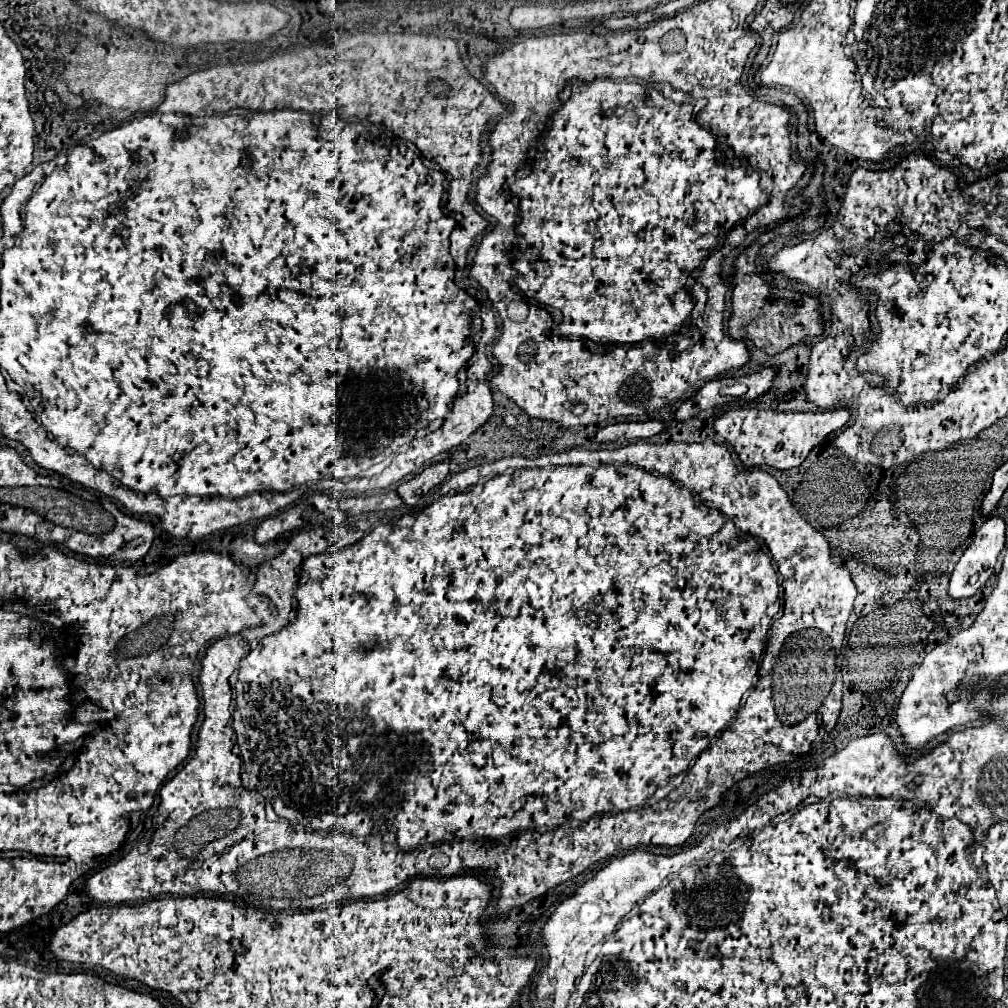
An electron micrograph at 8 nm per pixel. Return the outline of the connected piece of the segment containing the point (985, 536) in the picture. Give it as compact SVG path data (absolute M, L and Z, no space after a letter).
M989 516L983 526L977 530L977 534L973 536L969 548L963 552L961 560L957 562L951 578L949 578L949 596L953 600L959 598L969 598L973 596L979 588L983 588L987 584L987 580L993 576L993 568L997 562L999 552L1005 546L1005 522L999 516Z

